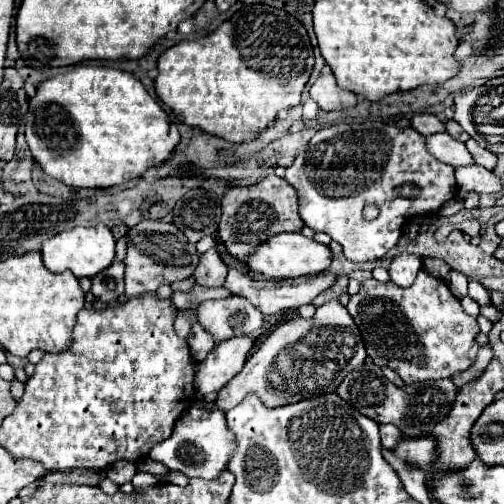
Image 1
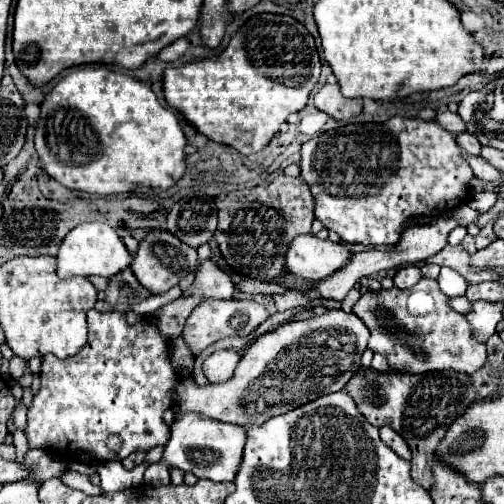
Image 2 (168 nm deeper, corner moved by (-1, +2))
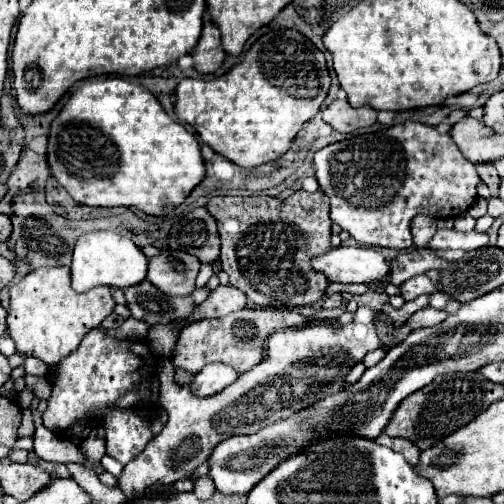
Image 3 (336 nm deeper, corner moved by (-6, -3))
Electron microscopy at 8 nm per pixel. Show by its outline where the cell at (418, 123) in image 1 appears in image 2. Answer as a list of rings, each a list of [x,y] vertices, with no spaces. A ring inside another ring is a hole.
[[[437,111],[435,123],[439,123],[443,129],[447,129],[447,131],[453,133],[453,135],[465,131],[465,125],[461,125],[459,115],[457,115],[457,113],[451,113],[451,111]]]

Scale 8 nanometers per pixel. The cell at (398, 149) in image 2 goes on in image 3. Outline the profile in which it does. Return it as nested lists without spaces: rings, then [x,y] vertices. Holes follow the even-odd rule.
[[[404,122],[392,128],[382,128],[330,144],[314,154],[314,168],[322,192],[332,202],[330,218],[340,224],[342,230],[350,232],[350,236],[360,244],[386,246],[396,250],[404,250],[414,244],[410,232],[410,222],[414,216],[424,214],[430,218],[456,218],[464,214],[476,200],[476,186],[480,182],[476,166],[464,160],[450,134],[438,134],[436,128],[418,122]]]

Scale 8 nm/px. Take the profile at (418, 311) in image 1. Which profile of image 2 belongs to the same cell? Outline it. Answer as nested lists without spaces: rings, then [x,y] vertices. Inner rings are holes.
[[[423,277],[417,285],[411,289],[381,289],[381,291],[365,291],[361,299],[355,303],[353,313],[367,325],[371,331],[369,337],[369,349],[373,353],[381,353],[387,357],[389,365],[393,369],[399,369],[401,373],[417,375],[427,371],[459,371],[459,373],[475,373],[485,363],[485,345],[479,343],[473,337],[471,325],[467,323],[465,315],[457,313],[449,305],[449,297],[439,289],[437,279]]]

